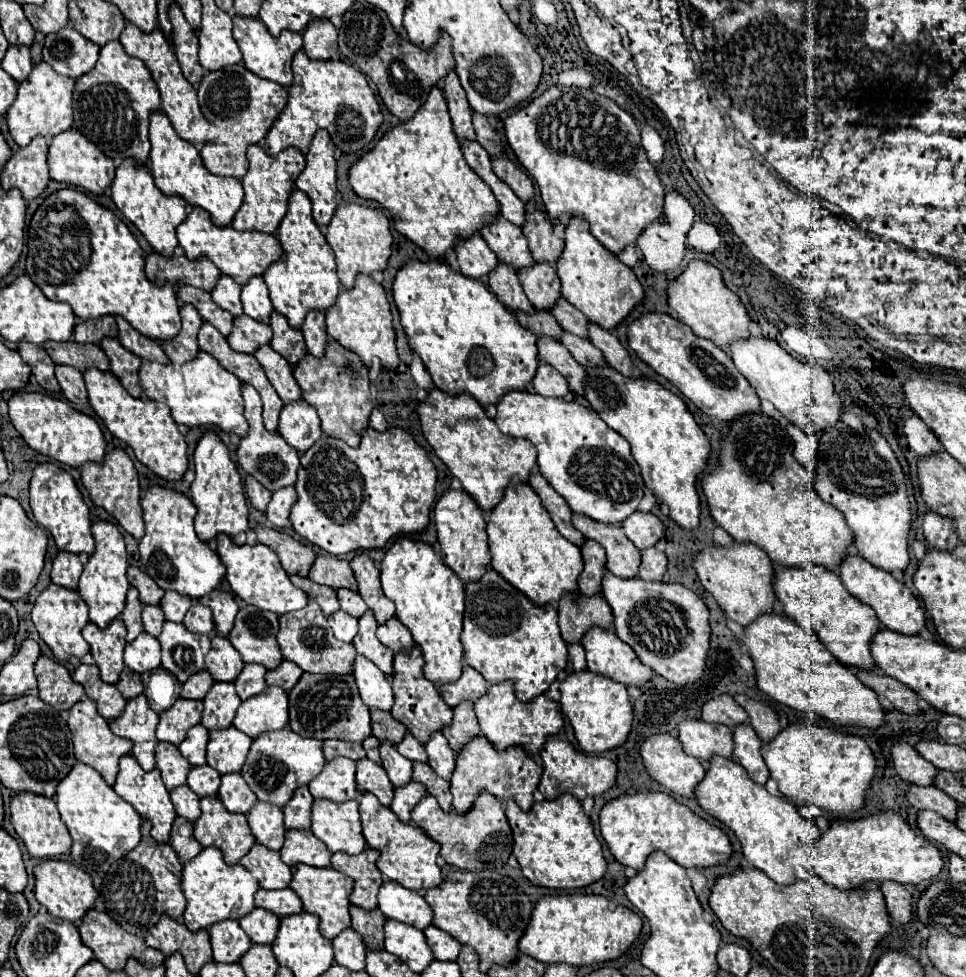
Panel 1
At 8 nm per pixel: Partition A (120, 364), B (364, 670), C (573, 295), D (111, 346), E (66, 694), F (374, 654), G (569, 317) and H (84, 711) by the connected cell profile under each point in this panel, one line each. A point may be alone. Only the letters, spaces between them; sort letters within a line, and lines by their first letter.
A D
B
C
E
F
G
H

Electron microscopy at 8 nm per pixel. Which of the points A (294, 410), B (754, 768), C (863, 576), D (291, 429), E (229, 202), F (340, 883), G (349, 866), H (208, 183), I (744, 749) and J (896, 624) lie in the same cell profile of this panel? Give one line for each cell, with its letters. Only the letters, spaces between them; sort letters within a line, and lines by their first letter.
A D
B I
C J
E H
F
G

